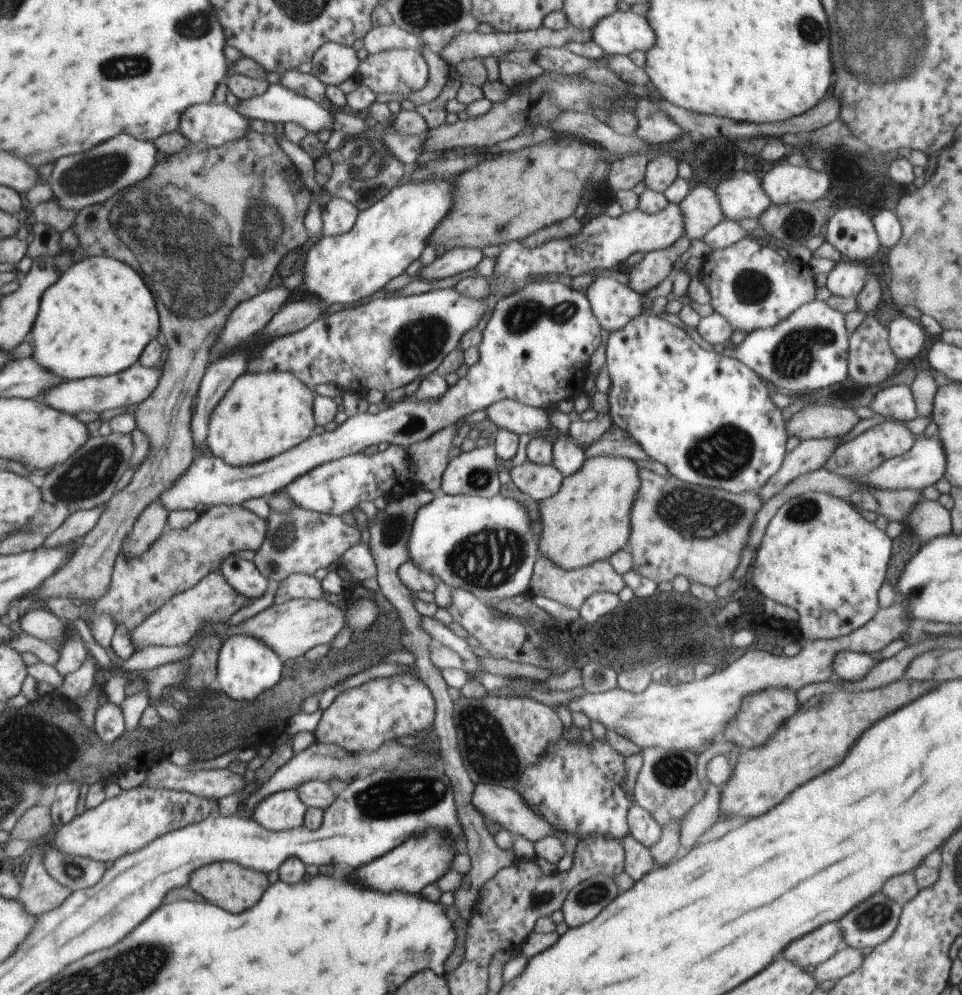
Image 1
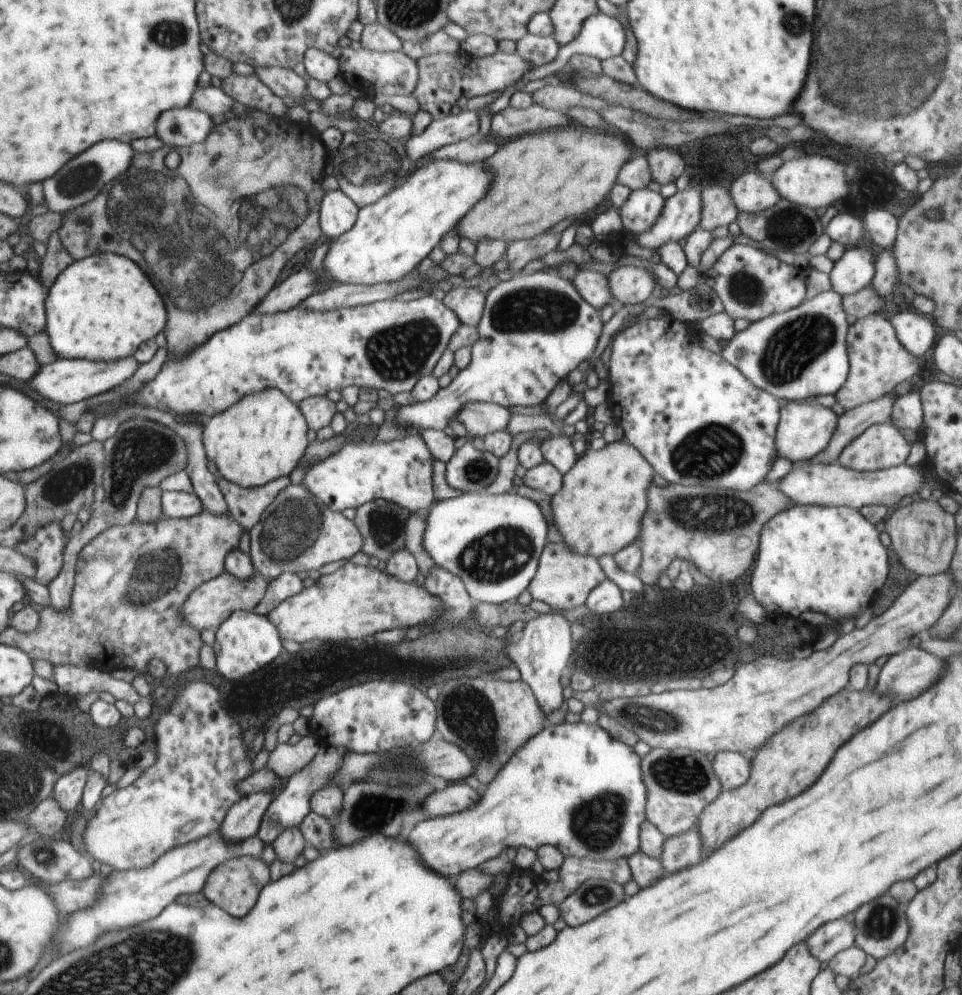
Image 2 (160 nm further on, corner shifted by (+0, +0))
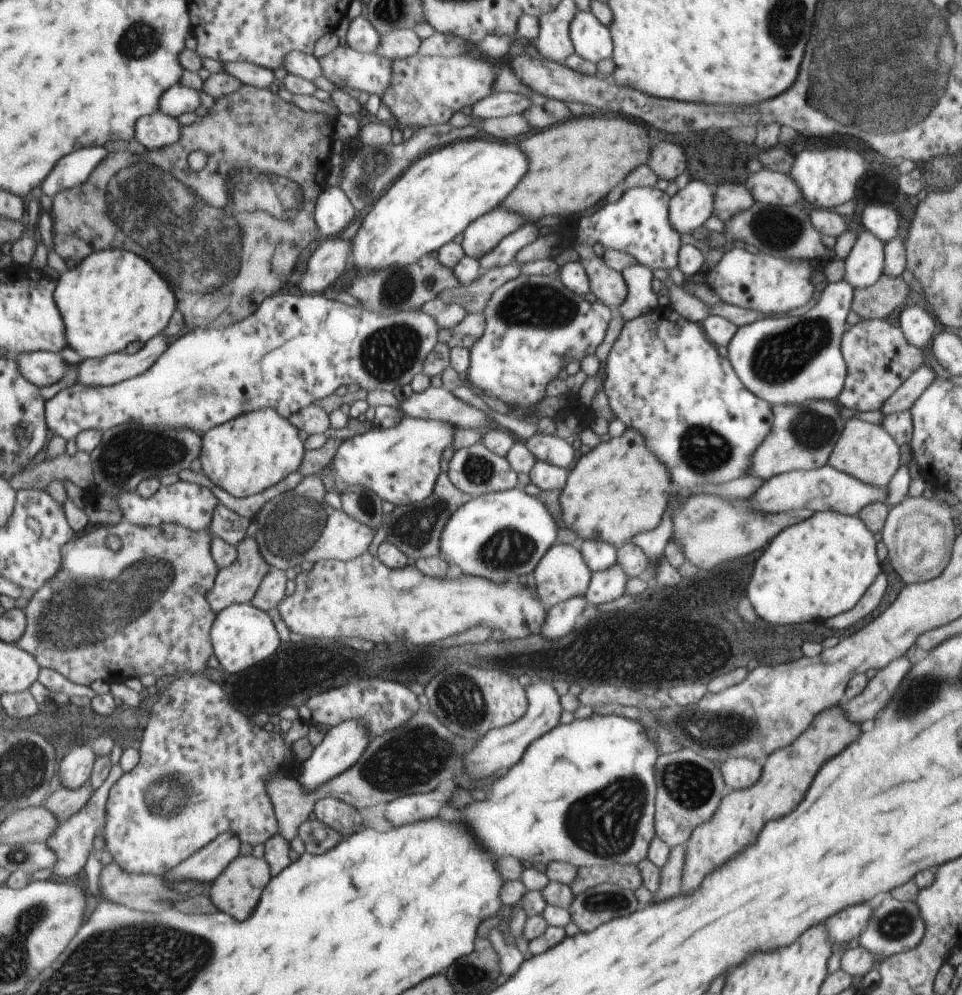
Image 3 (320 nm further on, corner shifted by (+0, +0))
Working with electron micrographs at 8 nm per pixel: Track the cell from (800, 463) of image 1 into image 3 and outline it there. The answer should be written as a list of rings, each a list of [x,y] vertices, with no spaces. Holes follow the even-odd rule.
[[[922,365],[915,370],[898,390],[883,404],[883,416],[898,412],[909,411],[917,398],[934,382],[936,376],[932,367]]]

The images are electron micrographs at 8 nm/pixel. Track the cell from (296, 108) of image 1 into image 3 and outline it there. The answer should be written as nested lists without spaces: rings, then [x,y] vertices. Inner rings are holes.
[[[176,84],[160,95],[157,110],[158,113],[176,119],[184,112],[195,112],[199,106],[197,90]]]

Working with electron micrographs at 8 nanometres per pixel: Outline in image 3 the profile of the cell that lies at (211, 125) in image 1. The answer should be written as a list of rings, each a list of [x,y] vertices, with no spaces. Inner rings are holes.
[[[156,112],[144,115],[135,122],[135,138],[147,151],[157,150],[163,146],[179,141],[180,133],[185,127],[178,124],[175,118]]]

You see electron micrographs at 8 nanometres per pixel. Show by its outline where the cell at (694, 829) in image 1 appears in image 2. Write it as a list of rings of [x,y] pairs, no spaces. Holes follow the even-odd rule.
[[[697,824],[688,832],[668,837],[663,844],[661,863],[668,874],[690,868],[702,860],[700,854],[700,835]]]

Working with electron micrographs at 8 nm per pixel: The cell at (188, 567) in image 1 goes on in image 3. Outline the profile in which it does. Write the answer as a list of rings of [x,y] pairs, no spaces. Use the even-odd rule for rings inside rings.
[[[128,521],[94,528],[92,532],[82,536],[74,536],[68,544],[62,548],[61,565],[58,574],[46,581],[40,589],[30,597],[25,608],[26,628],[24,634],[17,640],[17,645],[33,655],[45,669],[52,669],[77,685],[88,687],[94,680],[104,680],[106,683],[122,683],[129,678],[140,678],[145,674],[154,674],[156,677],[167,676],[174,679],[184,673],[203,674],[207,668],[208,658],[213,654],[213,646],[210,638],[215,612],[211,609],[206,598],[206,593],[214,586],[219,568],[211,557],[211,536],[207,530],[193,531],[176,523],[163,524],[157,527],[141,527]],[[108,536],[120,538],[120,549],[111,551],[106,546]]]

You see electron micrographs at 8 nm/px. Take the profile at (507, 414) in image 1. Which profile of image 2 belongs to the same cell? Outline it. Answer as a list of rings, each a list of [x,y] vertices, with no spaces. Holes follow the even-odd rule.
[[[473,402],[462,405],[455,418],[477,439],[485,435],[504,431],[510,420],[507,407],[496,403]]]

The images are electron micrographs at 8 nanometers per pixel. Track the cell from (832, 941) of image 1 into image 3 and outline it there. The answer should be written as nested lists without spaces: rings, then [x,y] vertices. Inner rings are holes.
[[[858,904],[858,906],[850,906],[844,908],[842,912],[830,916],[826,920],[829,939],[834,947],[841,944],[848,944],[852,938],[856,938],[868,926],[868,921],[874,912],[874,906],[866,904]]]

